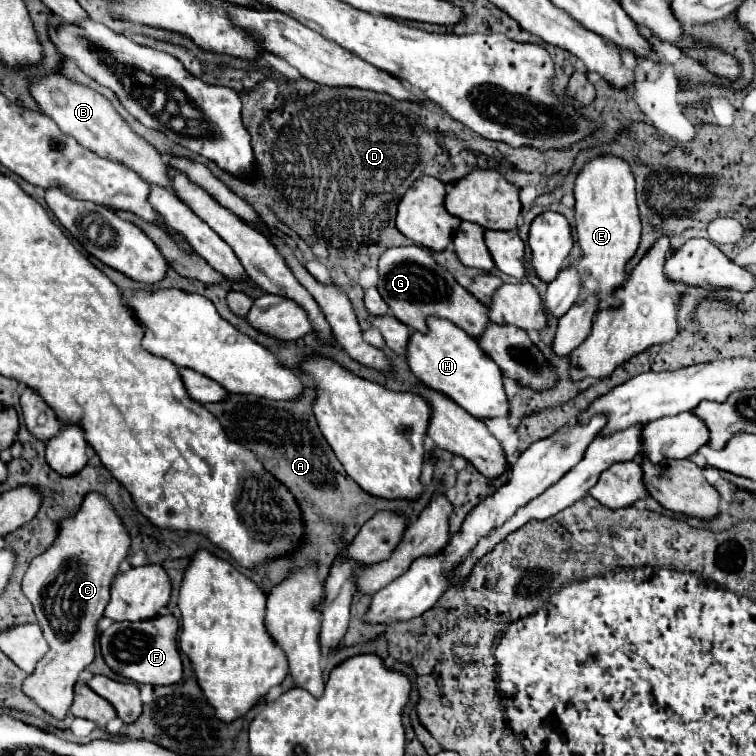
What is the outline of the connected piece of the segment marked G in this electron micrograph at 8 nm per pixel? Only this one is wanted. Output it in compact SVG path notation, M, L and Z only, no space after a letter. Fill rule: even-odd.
M420 246L388 248L378 260L378 292L390 306L394 318L414 330L426 330L424 318L428 314L450 320L460 326L466 334L478 338L484 326L490 322L486 306L480 304L466 288L462 288L448 270L434 272L434 258Z

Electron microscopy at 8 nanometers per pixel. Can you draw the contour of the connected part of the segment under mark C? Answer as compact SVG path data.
M88 494L80 510L76 512L76 516L60 524L60 534L54 546L48 548L44 554L36 556L28 572L24 574L22 592L34 606L34 614L38 618L38 624L42 628L42 634L50 650L36 664L36 670L22 682L22 692L56 720L62 720L68 714L72 706L72 688L78 682L80 672L94 660L96 622L104 614L104 608L110 600L110 584L114 576L120 574L118 564L128 556L128 548L130 548L130 536L124 530L124 524L120 522L120 518L112 514L112 506L108 506L108 502L100 498L100 494Z

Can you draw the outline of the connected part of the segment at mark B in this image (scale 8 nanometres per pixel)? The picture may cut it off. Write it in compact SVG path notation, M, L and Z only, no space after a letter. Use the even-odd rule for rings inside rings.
M56 74L56 76L46 76L46 78L38 80L36 84L32 84L32 96L38 102L40 110L46 116L50 116L64 134L76 138L78 144L82 144L88 150L94 150L98 156L124 164L126 168L130 168L138 176L142 176L148 184L156 184L156 186L166 188L168 192L176 194L176 190L172 188L172 182L168 178L168 166L162 160L162 154L154 146L150 146L144 138L140 138L120 118L120 114L112 108L112 104L102 94L68 80L64 74Z

